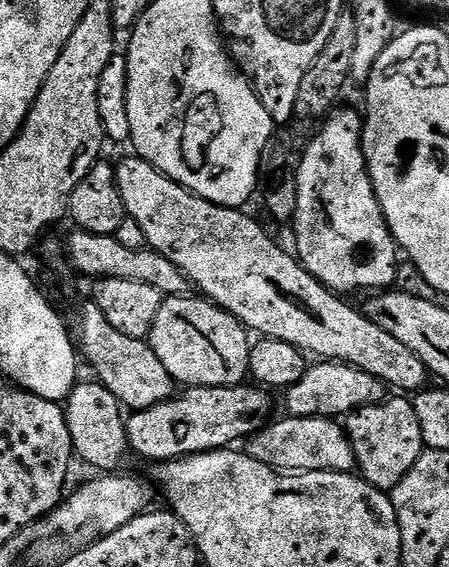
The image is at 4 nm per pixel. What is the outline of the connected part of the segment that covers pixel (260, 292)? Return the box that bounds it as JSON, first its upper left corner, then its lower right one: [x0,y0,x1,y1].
[115,154,429,394]

